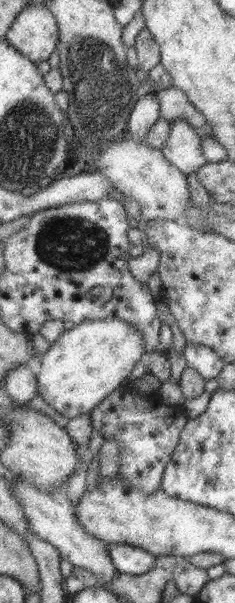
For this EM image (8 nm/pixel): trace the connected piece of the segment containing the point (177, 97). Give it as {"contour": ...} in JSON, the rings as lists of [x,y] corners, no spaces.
{"contour":[[[171,85],[169,88],[157,89],[154,96],[160,106],[161,118],[168,121],[177,117],[184,118],[200,140],[214,134],[205,117],[187,100],[186,94],[178,88]]]}

